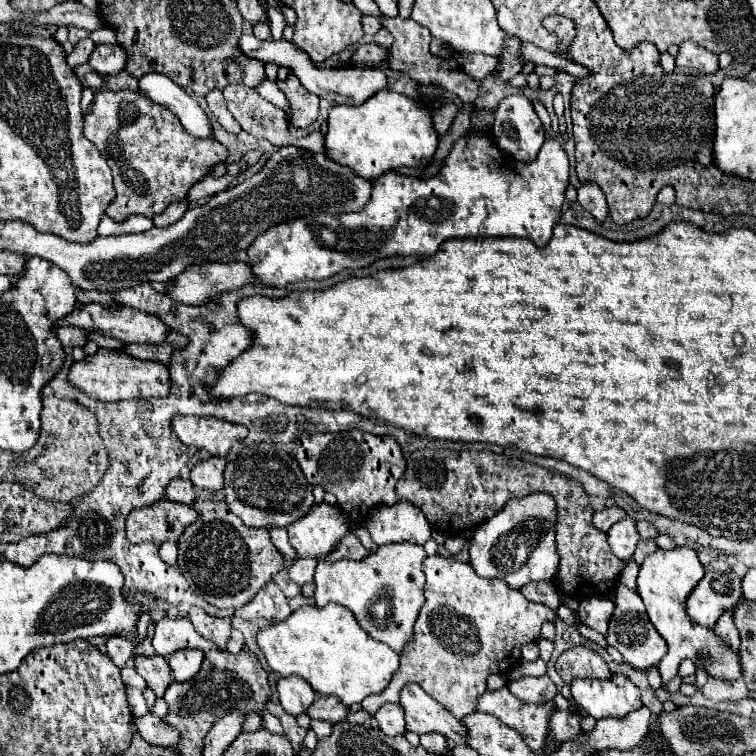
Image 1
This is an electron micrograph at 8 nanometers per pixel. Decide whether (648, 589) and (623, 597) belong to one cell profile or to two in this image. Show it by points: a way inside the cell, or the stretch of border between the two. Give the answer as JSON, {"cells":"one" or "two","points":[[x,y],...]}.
{"cells":"two","points":[[637,589],[640,598],[644,601],[648,618],[650,618],[654,628],[666,641]]}

